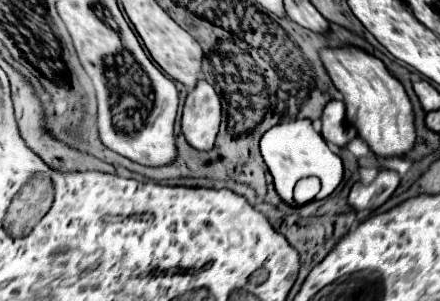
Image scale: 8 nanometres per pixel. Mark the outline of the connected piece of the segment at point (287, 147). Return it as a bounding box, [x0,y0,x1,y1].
[259,119,343,205]

